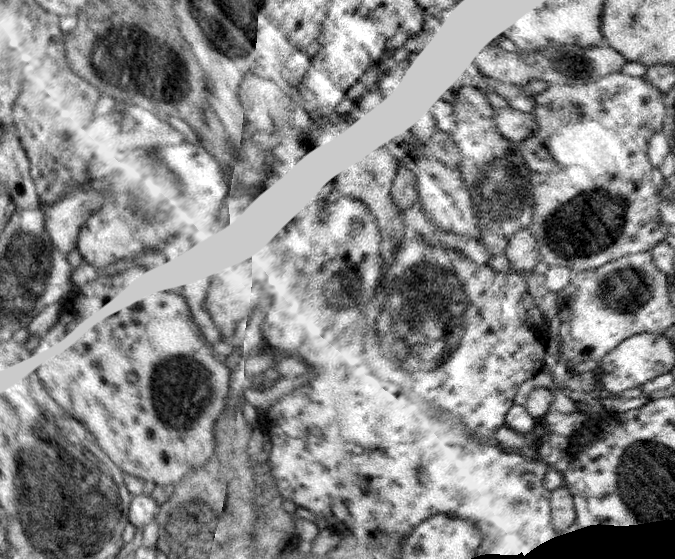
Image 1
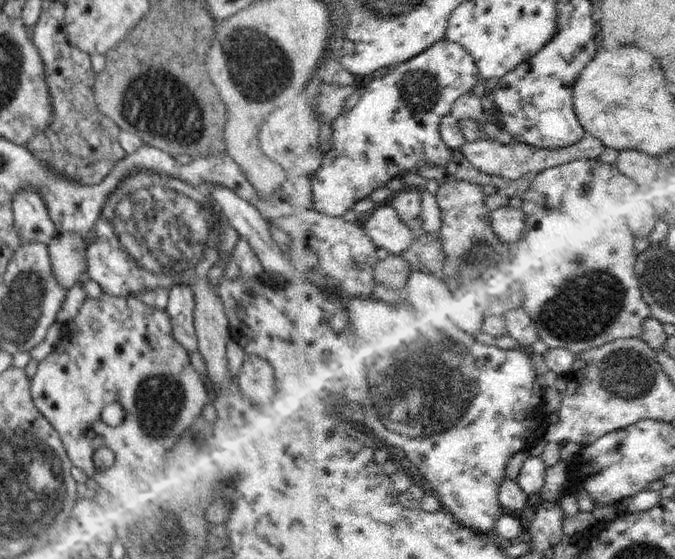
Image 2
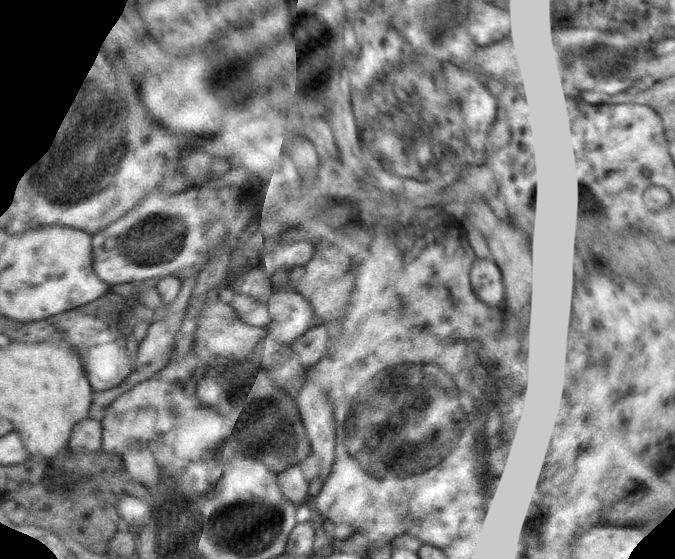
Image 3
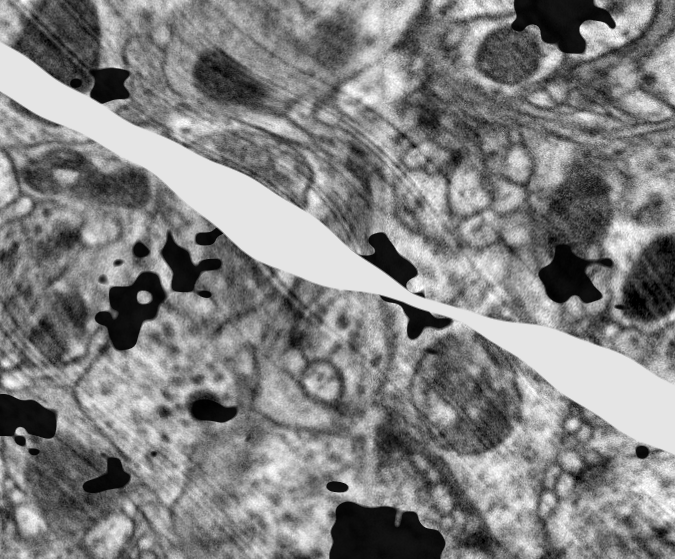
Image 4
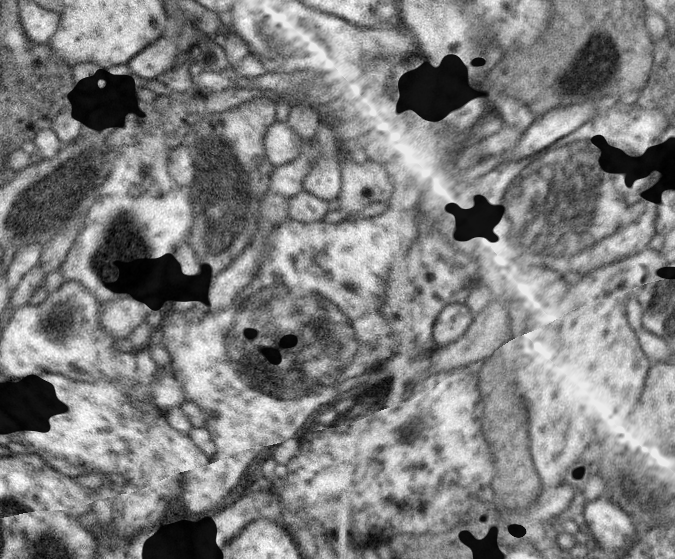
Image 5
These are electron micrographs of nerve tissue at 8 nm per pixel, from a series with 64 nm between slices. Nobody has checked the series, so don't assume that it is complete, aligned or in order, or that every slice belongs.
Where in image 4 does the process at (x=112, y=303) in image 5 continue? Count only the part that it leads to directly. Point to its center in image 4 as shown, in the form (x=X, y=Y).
(x=638, y=348)

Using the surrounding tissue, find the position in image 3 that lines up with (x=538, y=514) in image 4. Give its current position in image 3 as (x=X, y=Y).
(x=445, y=552)

